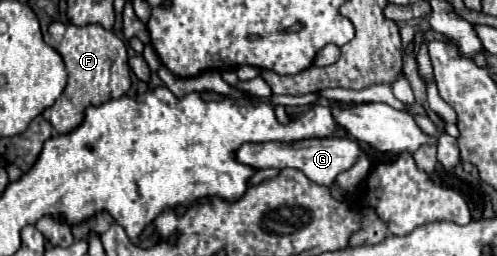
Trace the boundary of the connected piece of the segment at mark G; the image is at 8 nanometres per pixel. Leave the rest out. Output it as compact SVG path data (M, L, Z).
M329 137L329 139L303 139L295 143L261 143L261 145L243 145L237 151L237 159L241 163L253 165L255 169L269 169L269 167L293 167L303 171L311 181L319 185L331 185L335 177L343 171L349 171L359 155L363 153L361 145L351 137Z

